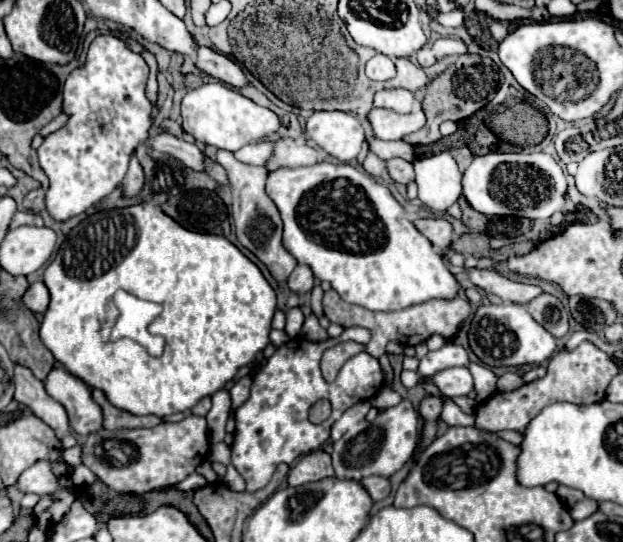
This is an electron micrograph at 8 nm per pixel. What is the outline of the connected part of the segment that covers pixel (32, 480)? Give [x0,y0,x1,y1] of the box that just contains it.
[16,461,60,497]

